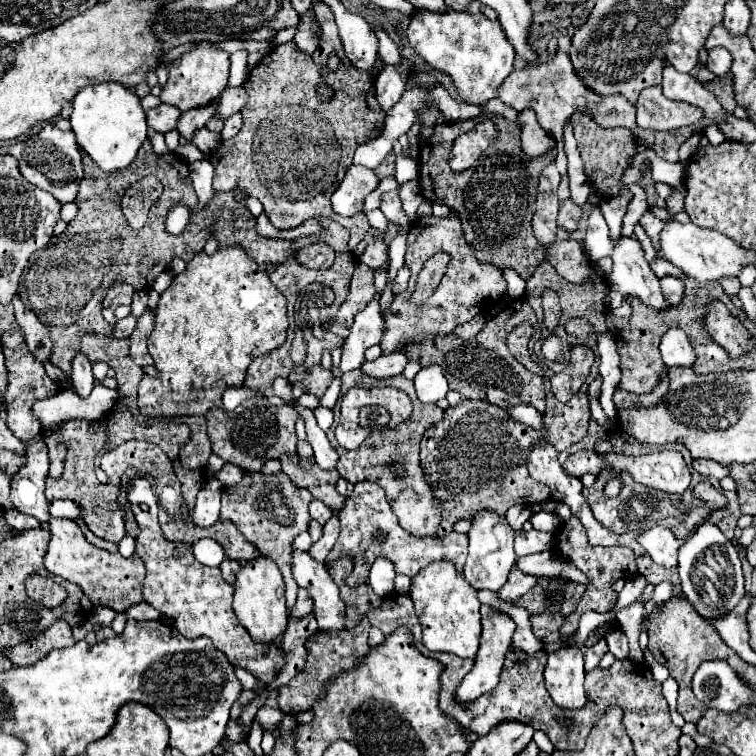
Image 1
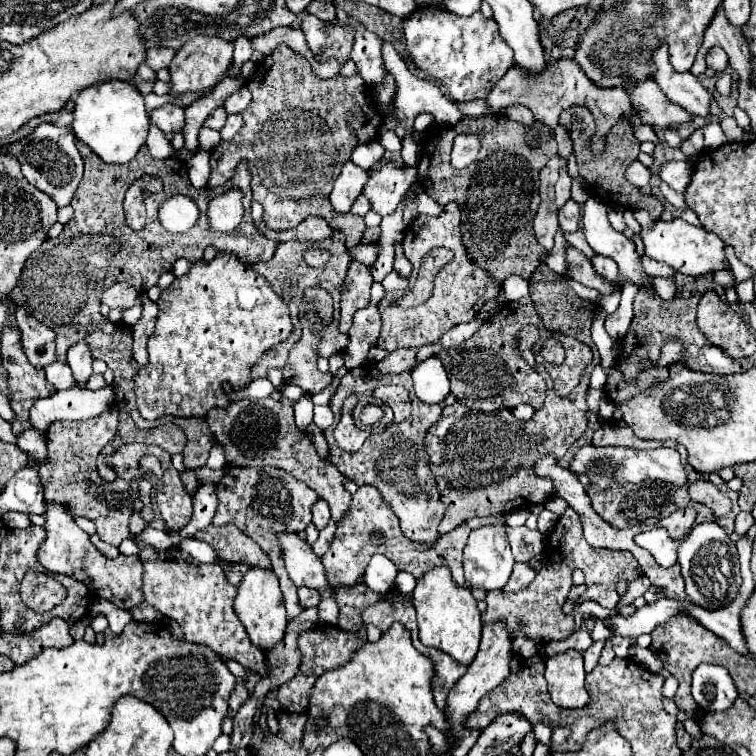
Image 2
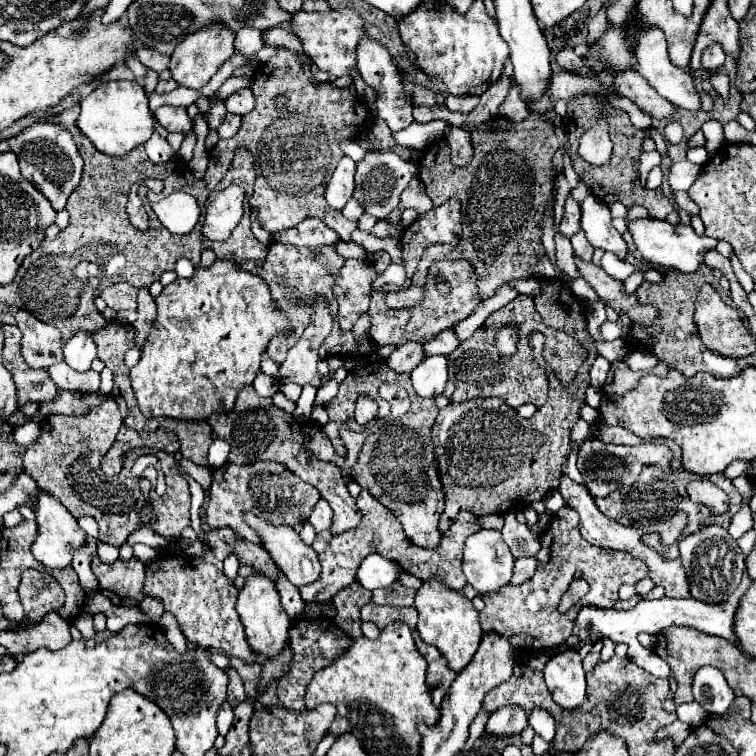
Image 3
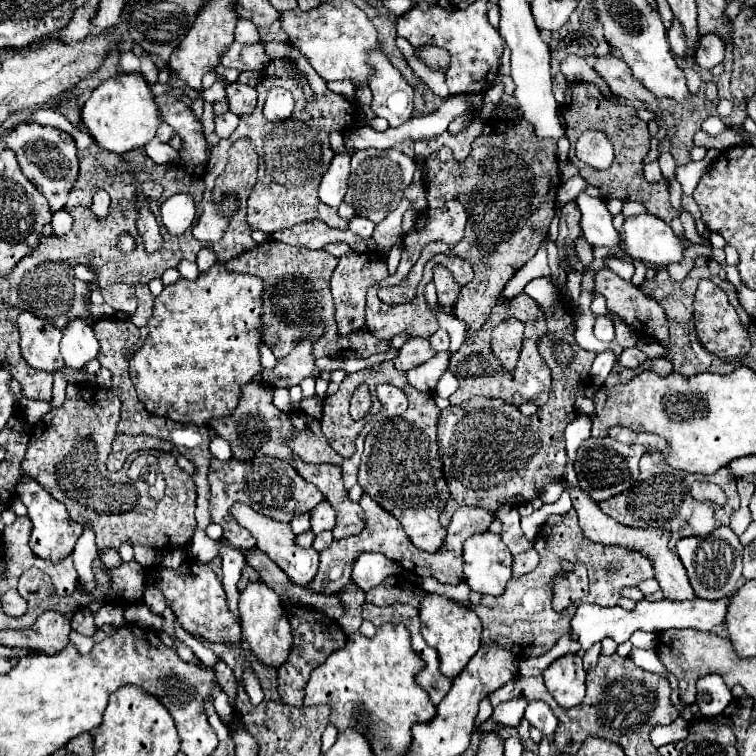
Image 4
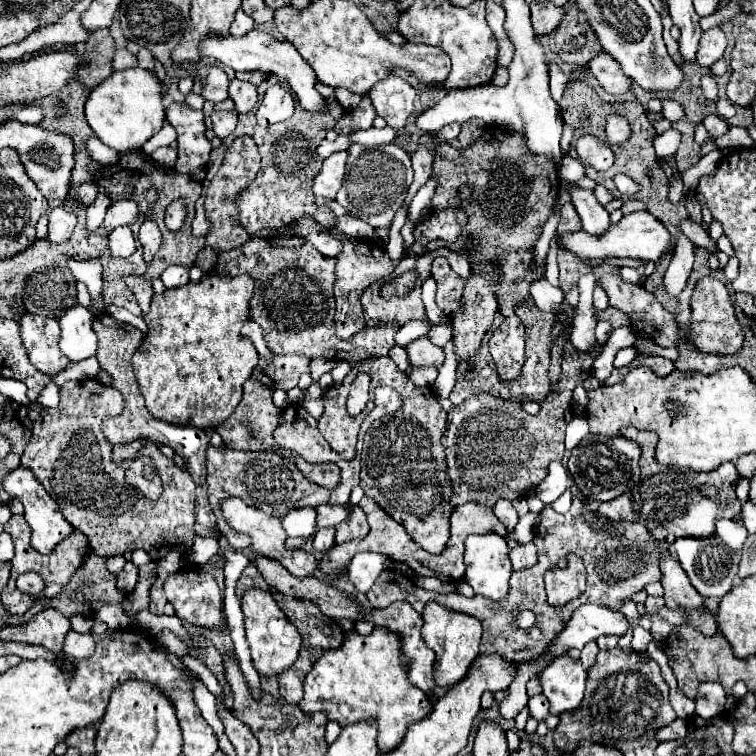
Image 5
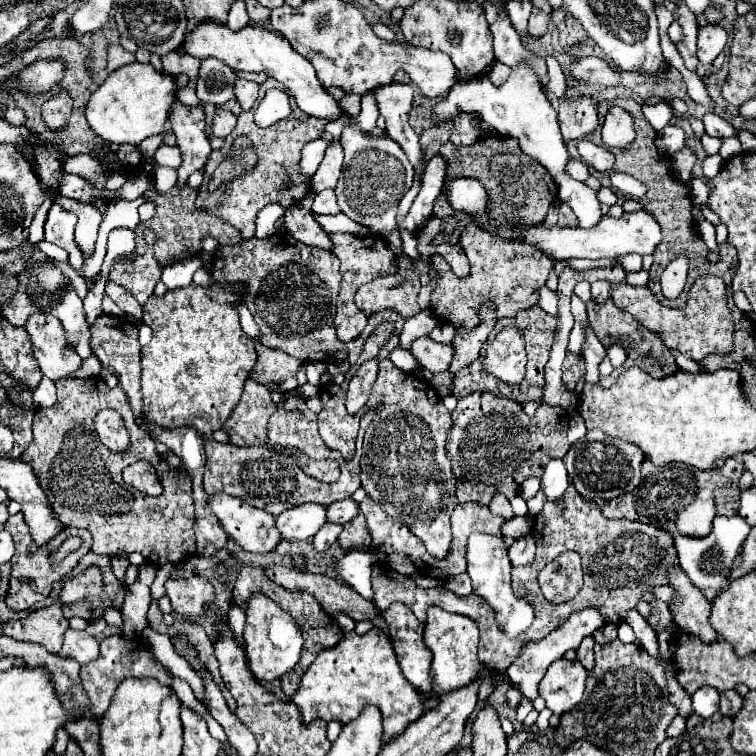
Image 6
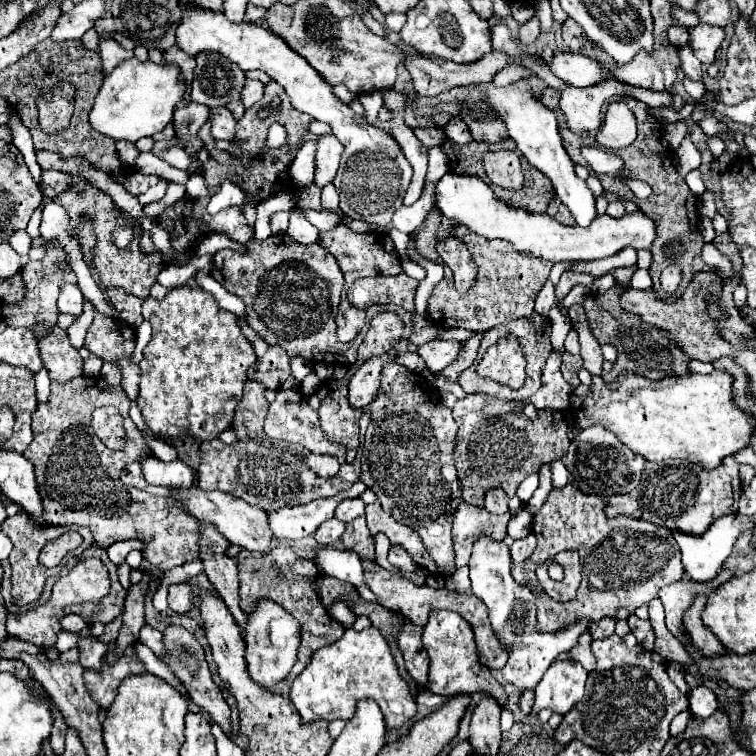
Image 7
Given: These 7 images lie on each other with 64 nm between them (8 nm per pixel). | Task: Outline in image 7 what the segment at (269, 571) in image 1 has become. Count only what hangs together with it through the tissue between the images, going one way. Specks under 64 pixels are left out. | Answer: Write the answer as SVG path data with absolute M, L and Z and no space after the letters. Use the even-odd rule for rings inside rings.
M262 598L256 602L254 612L248 614L248 626L242 632L242 638L246 642L246 662L250 678L264 688L276 686L296 664L296 654L300 648L298 620L292 618L282 606L278 606L272 600Z

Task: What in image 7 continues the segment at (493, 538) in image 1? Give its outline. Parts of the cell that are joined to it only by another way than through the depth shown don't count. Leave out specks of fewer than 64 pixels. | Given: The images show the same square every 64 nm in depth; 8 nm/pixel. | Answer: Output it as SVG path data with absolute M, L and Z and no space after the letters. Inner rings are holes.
M480 536L474 540L472 554L470 554L470 580L472 580L472 592L488 606L490 622L494 628L494 634L500 642L504 642L510 648L510 660L502 668L504 678L514 684L520 690L534 690L538 682L542 680L548 666L558 658L558 654L568 652L578 638L588 632L592 622L588 618L580 618L580 622L574 622L566 628L566 632L548 632L542 634L534 630L536 622L536 596L526 586L518 586L510 574L510 552L504 542L492 540L488 536Z

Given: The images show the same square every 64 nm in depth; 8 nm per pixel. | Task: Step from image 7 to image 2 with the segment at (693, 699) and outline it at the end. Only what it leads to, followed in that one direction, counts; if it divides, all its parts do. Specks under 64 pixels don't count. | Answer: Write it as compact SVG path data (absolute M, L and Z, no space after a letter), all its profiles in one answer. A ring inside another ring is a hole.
M700 664L692 674L692 696L702 710L728 710L740 696L726 666Z

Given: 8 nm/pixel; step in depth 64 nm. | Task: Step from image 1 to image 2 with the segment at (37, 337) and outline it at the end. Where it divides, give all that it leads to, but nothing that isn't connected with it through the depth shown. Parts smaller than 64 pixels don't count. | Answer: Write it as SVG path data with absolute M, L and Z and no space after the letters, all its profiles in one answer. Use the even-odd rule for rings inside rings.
M16 306L16 322L18 322L18 330L22 332L22 346L26 350L26 356L30 358L30 364L46 366L54 362L56 334L42 322L38 322L32 314L28 314L24 306Z

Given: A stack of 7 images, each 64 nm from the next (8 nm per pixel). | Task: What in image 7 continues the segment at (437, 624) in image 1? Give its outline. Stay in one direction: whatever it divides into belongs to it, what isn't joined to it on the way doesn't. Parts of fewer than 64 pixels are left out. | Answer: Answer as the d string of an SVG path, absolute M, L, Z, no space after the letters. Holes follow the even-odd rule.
M434 610L434 614L430 614L428 618L428 624L424 626L422 642L430 654L430 672L428 672L428 684L426 684L430 692L444 698L450 698L456 694L482 692L494 698L498 696L500 702L506 700L504 688L490 674L490 670L478 662L478 654L474 648L474 630L460 614Z

